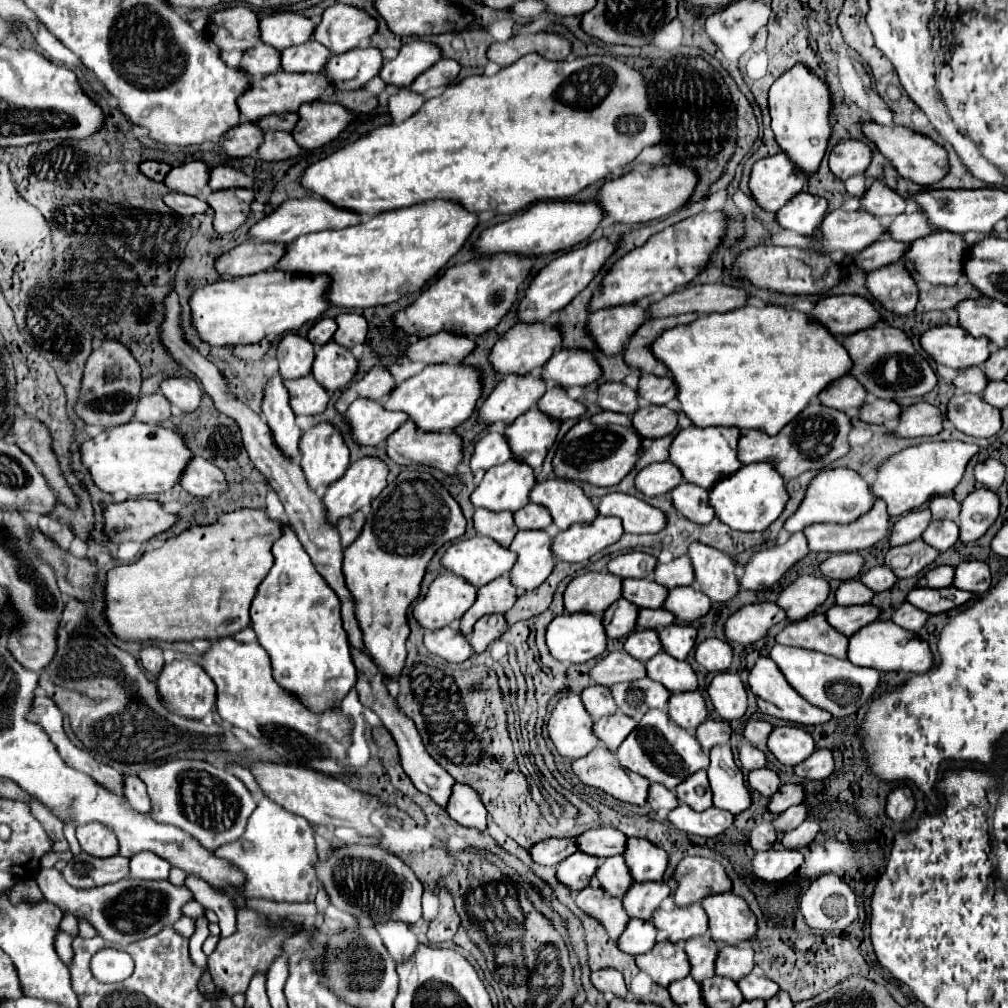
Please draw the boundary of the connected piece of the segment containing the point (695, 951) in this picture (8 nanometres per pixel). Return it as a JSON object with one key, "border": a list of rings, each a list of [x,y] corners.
{"border":[[[705,934],[689,938],[685,942],[685,952],[687,952],[689,964],[691,964],[689,976],[695,982],[703,982],[705,978],[713,978],[715,976],[713,962],[715,962],[717,950],[719,950],[719,946]]]}

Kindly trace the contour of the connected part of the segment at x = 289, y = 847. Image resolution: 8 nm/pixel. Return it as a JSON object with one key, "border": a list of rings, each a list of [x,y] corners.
{"border":[[[261,798],[257,808],[249,816],[247,828],[241,838],[217,848],[221,858],[237,862],[245,874],[249,874],[249,894],[253,898],[265,898],[273,902],[313,902],[319,890],[317,876],[313,874],[313,862],[317,862],[315,840],[311,826],[305,818],[281,810],[281,806]]]}

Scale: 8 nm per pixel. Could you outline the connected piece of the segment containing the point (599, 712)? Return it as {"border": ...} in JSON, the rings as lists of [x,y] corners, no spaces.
{"border":[[[597,684],[587,686],[581,692],[581,700],[583,700],[583,706],[591,714],[593,720],[599,720],[603,716],[617,712],[617,704],[613,702],[611,690],[607,686],[597,686]]]}

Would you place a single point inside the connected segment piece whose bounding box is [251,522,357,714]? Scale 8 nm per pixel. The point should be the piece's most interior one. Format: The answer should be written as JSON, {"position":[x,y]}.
{"position":[296,617]}

